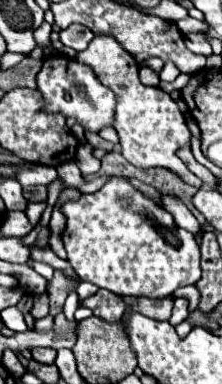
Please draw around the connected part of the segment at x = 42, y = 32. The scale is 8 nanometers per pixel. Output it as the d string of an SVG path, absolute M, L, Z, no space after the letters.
M44 21L34 32L34 37L39 46L49 47L50 34L53 31L52 26Z

